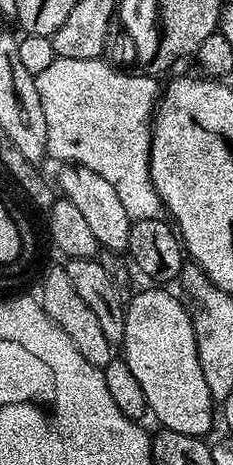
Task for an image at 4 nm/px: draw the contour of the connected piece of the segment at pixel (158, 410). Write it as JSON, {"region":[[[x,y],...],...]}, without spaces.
{"region":[[[161,286],[137,293],[129,302],[123,320],[125,344],[129,348],[145,348],[145,358],[149,362],[159,364],[131,364],[137,382],[141,382],[141,390],[145,390],[145,398],[150,413],[156,416],[162,427],[177,430],[177,434],[206,437],[213,424],[213,407],[215,401],[206,389],[197,388],[191,394],[191,412],[179,412],[179,404],[175,400],[167,400],[167,372],[192,372],[194,379],[201,382],[202,374],[200,358],[197,356],[196,335],[193,334],[191,316],[186,305],[176,296],[161,289]]]}

